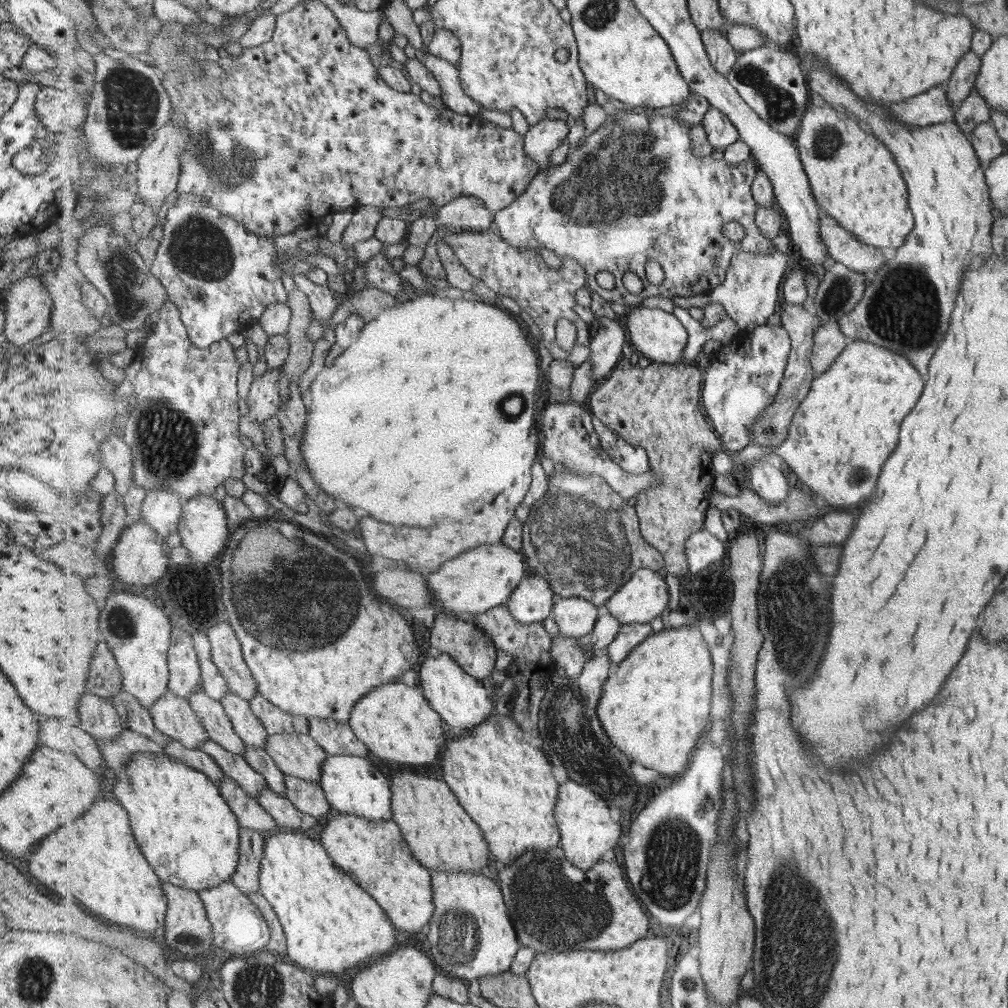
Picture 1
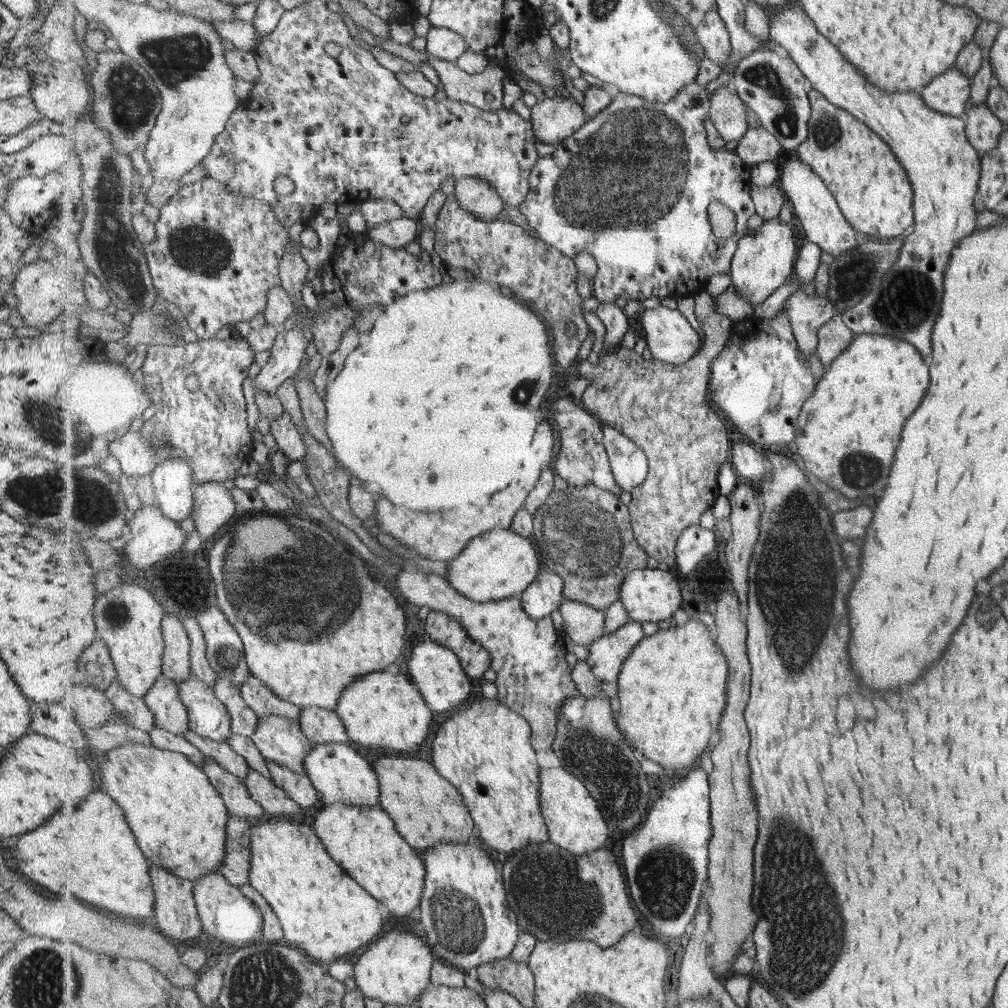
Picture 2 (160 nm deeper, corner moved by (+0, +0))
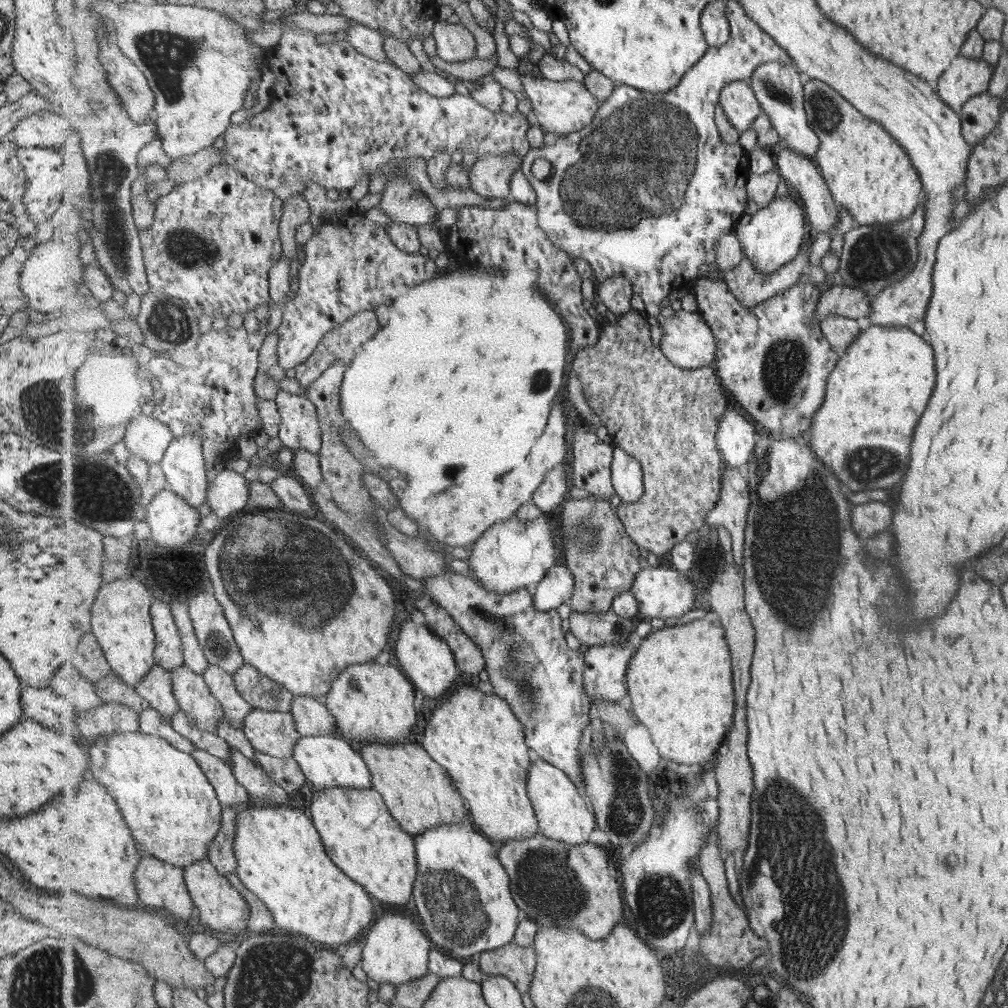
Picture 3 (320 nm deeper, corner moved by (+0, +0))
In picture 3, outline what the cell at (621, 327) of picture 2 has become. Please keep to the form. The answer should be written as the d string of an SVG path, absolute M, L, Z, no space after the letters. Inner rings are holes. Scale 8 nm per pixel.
M625 275L609 277L603 284L597 284L596 299L601 300L617 318L634 310L634 284Z

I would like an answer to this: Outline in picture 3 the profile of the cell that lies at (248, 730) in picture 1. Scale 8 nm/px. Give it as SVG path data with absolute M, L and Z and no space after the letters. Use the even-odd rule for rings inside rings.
M210 664L202 675L210 686L210 691L222 703L226 716L232 720L232 725L243 728L245 717L254 706L251 706L239 692L234 675L216 664Z

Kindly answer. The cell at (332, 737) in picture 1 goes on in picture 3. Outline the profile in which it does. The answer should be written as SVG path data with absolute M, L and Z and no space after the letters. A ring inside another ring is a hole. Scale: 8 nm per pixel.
M296 696L292 702L298 731L305 736L329 736L339 734L336 718L326 707L325 701L312 696Z

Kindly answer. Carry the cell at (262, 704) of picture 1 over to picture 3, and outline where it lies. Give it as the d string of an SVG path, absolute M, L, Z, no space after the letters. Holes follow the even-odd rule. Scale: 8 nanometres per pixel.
M245 663L233 675L239 692L255 709L291 712L294 694L252 664Z

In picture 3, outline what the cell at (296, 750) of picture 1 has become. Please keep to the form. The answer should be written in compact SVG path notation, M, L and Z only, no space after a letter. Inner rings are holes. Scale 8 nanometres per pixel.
M254 708L245 717L243 729L256 749L281 758L293 757L295 745L302 738L291 712Z

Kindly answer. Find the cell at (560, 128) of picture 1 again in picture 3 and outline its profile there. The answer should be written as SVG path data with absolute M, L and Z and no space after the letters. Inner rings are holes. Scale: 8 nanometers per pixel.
M525 76L523 84L525 84L525 90L529 94L532 111L537 118L537 122L547 132L548 137L557 138L583 130L593 122L593 119L604 105L597 100L597 95L594 95L584 82L573 79L555 81L547 78L538 79Z

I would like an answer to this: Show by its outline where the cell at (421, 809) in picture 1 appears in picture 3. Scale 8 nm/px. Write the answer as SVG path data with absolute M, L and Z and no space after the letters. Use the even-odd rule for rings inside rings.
M369 743L360 750L370 767L373 789L378 790L397 822L414 838L443 823L460 823L471 820L470 809L463 802L447 769L439 764L421 744Z

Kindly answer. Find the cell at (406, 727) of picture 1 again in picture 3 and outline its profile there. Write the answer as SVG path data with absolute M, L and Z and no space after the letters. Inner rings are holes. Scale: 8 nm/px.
M373 661L349 665L334 680L325 696L326 707L336 718L339 735L346 740L353 738L369 743L405 743L417 726L417 708L414 683L393 665L375 664Z

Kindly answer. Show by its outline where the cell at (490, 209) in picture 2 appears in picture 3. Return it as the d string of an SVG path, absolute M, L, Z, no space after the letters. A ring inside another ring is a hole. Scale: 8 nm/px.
M517 153L482 156L471 169L472 190L487 198L511 198L512 176L522 163Z

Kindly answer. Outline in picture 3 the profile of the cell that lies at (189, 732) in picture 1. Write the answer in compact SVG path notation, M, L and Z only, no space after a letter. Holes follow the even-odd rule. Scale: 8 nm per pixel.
M153 665L135 687L138 693L150 702L151 707L157 709L162 716L166 716L169 720L181 709L174 693L172 672L164 666Z

